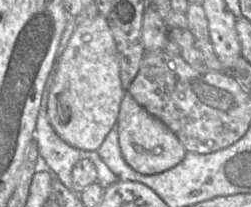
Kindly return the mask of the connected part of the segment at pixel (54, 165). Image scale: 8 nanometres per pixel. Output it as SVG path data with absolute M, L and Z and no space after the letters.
M70 17L68 20L68 26L62 34L61 41L55 56L55 60L52 66L52 69L48 75L48 78L45 83L44 91L41 98L41 105L38 111L34 139L38 146L38 151L40 158L45 161L47 169L53 174L53 177L57 177L69 190L73 190L72 186L72 169L74 165L81 159L89 159L93 162L97 170L97 182L105 189L106 187L110 186L111 184L117 182L119 180L118 176L116 176L108 166L102 161L97 151L85 151L81 149L77 149L72 147L65 141L63 141L54 131L53 127L51 126L48 114L47 114L47 103L49 97L49 91L51 85L53 83L53 79L57 70L57 66L60 60L60 57L65 50L67 43L75 30L75 17Z

